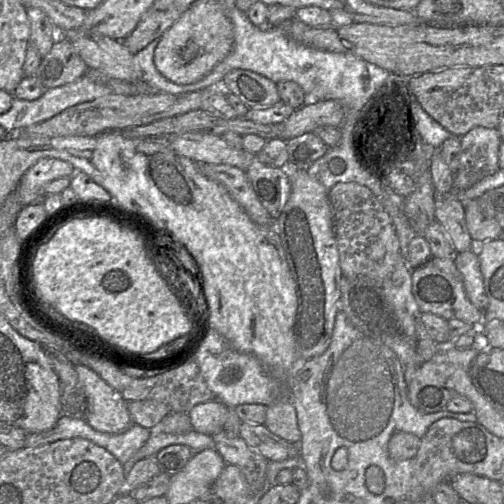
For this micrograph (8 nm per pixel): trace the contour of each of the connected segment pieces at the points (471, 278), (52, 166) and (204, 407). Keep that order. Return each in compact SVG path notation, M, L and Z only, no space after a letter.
M477 246L474 249L456 253L454 262L461 274L468 299L477 308L484 311L488 306L489 301L484 288Z
M42 158L35 162L18 183L19 201L24 206L41 201L45 196L45 186L60 177L71 177L73 166L57 158Z
M216 399L198 404L188 412L192 429L198 433L212 436L223 430L227 407Z

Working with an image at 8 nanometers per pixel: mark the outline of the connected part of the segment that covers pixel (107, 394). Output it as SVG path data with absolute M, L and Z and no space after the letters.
M84 366L75 367L86 397L86 422L102 433L125 432L133 424L128 402L94 371Z

